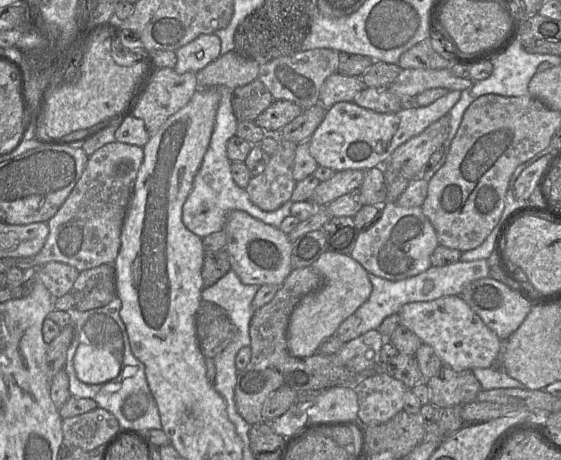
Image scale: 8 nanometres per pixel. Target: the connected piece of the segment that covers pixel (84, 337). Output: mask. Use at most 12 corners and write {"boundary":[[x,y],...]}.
{"boundary":[[115,296],[71,312],[63,368],[73,397],[93,399],[120,428],[161,429],[153,398],[127,419],[150,394]]}

